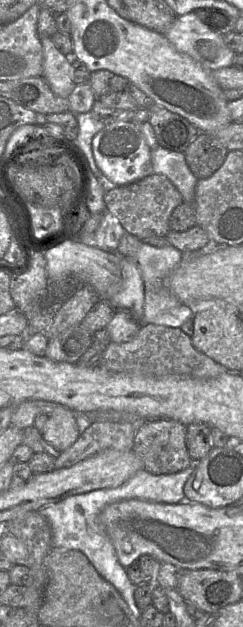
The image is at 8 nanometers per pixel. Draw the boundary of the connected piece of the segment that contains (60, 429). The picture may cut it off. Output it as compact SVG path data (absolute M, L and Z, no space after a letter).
M58 406L42 429L43 438L60 452L68 449L78 439L80 432L76 412L65 406Z

